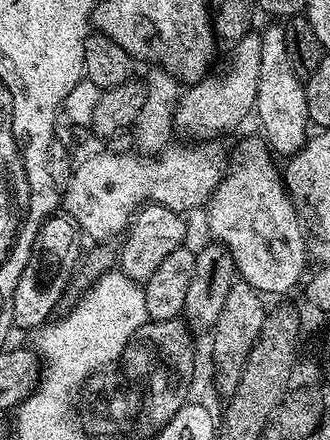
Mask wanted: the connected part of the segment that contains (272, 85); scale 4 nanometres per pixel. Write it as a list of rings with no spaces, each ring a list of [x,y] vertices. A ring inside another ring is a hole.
[[[286,26],[267,27],[261,31],[261,73],[254,114],[259,115],[259,123],[263,126],[262,138],[266,146],[277,155],[296,155],[309,138],[305,83],[295,70],[295,61],[287,44]]]

